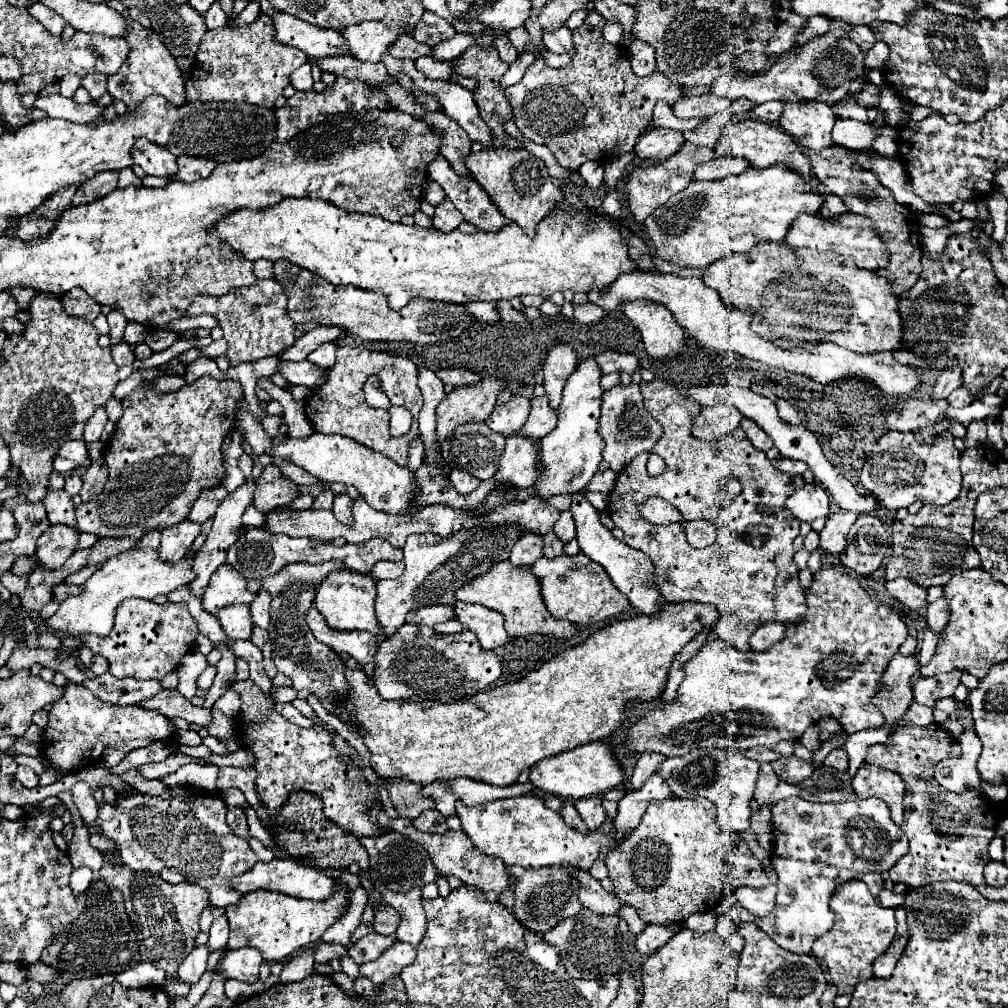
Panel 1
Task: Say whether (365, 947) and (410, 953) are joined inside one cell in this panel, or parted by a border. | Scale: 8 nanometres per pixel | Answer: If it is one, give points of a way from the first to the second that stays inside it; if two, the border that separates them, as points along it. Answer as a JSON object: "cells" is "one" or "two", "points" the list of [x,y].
{"cells":"two","points":[[359,965],[376,960],[397,941]]}

